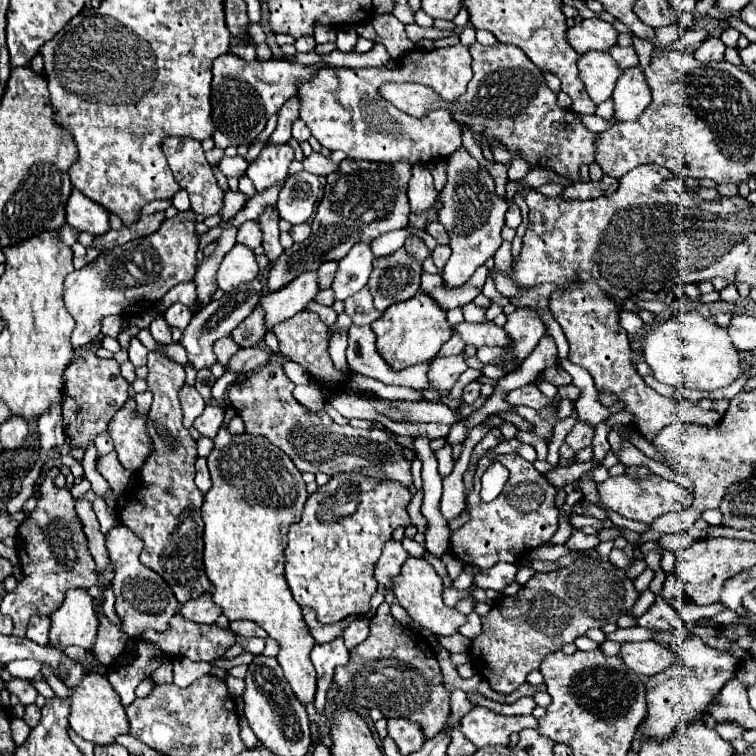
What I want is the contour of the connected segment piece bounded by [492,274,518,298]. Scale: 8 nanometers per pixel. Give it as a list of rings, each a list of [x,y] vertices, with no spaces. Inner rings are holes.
[[[492,274],[496,289],[505,297],[514,297],[518,290],[513,286],[510,280],[503,274]]]

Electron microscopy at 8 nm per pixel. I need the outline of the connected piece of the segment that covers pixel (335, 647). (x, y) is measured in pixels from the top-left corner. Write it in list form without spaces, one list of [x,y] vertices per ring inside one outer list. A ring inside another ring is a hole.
[[[343,637],[339,641],[331,643],[315,643],[311,651],[313,665],[317,669],[317,693],[315,693],[315,707],[317,713],[323,713],[323,707],[327,703],[327,689],[333,681],[333,669],[337,665],[345,665],[349,661],[349,649],[343,643]]]

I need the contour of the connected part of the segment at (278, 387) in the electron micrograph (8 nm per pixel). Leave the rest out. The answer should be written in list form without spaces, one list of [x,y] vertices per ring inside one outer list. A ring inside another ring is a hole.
[[[267,363],[263,369],[255,371],[253,375],[247,377],[239,377],[231,387],[229,387],[229,401],[233,405],[233,409],[237,411],[237,415],[245,421],[247,425],[247,433],[251,435],[263,435],[267,439],[271,439],[271,443],[279,449],[283,449],[295,463],[295,467],[299,471],[309,471],[309,473],[327,473],[337,475],[341,471],[345,473],[361,473],[361,475],[369,475],[369,477],[381,477],[381,479],[393,479],[403,483],[405,487],[409,487],[413,483],[411,479],[411,463],[405,461],[405,457],[401,455],[401,447],[391,439],[389,431],[381,431],[377,429],[355,429],[351,425],[337,425],[327,413],[311,413],[307,411],[295,397],[293,397],[293,383],[287,379],[287,375],[283,373],[283,367],[279,363]]]

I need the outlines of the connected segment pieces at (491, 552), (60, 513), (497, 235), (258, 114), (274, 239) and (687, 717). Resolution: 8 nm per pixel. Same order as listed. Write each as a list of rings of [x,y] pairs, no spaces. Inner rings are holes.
[[[497,455],[495,461],[505,465],[511,473],[501,495],[491,503],[485,503],[479,497],[481,475],[491,465],[491,461],[485,461],[483,457],[475,471],[473,489],[467,495],[469,521],[451,533],[451,553],[455,553],[463,563],[471,563],[481,569],[491,569],[501,561],[515,563],[525,549],[535,549],[547,543],[559,527],[559,509],[555,505],[557,487],[553,487],[551,481],[521,455]]]
[[[51,469],[41,483],[41,497],[37,507],[19,525],[17,533],[17,557],[23,571],[23,581],[15,591],[7,593],[1,601],[1,611],[13,619],[13,635],[25,637],[27,621],[33,615],[53,615],[69,589],[91,589],[97,583],[97,567],[87,547],[83,523],[75,513],[75,499],[71,491],[53,485],[57,469]]]
[[[461,145],[457,147],[449,159],[445,161],[447,167],[447,183],[439,193],[439,201],[443,203],[437,211],[437,221],[445,227],[449,235],[451,257],[443,267],[443,279],[449,287],[461,287],[471,279],[471,275],[481,267],[495,251],[501,247],[501,231],[505,225],[507,201],[495,193],[495,181],[489,171],[479,165],[477,159],[469,155],[469,151]]]
[[[231,53],[221,55],[213,63],[213,123],[215,123],[215,145],[227,149],[229,145],[249,145],[265,129],[267,119],[277,113],[283,103],[295,97],[295,81],[299,77],[309,79],[319,67],[305,67],[297,63],[271,59],[269,63],[247,63]]]
[[[267,207],[261,215],[259,215],[259,229],[263,233],[263,249],[265,249],[265,255],[269,257],[269,261],[273,263],[277,259],[277,255],[283,253],[283,247],[279,243],[279,211],[275,207]]]
[[[659,631],[653,637],[659,643],[667,643],[673,647],[679,655],[679,663],[669,667],[667,671],[653,675],[647,679],[647,719],[639,729],[639,737],[651,737],[651,739],[669,739],[675,733],[675,727],[679,727],[681,721],[695,721],[701,719],[701,715],[711,705],[711,699],[719,693],[719,687],[735,677],[735,671],[739,667],[739,661],[731,657],[729,653],[715,651],[707,647],[701,637],[689,637],[683,645],[675,645],[675,637],[669,631]]]

